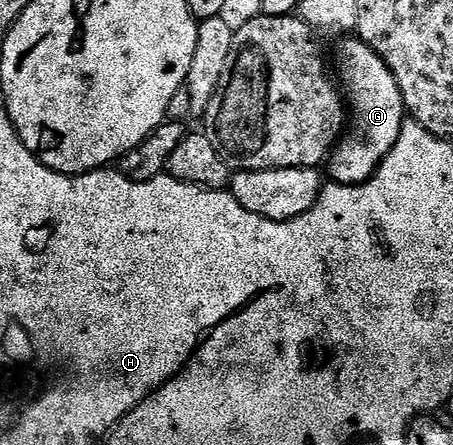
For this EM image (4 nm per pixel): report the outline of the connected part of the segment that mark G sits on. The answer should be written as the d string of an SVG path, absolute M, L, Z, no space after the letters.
M358 37L341 39L344 40L336 51L336 67L340 70L338 83L343 98L350 108L350 122L330 156L327 178L342 185L358 185L366 182L380 168L380 162L390 149L394 149L406 121L406 112L398 81L394 81L394 73L390 73L386 61Z

